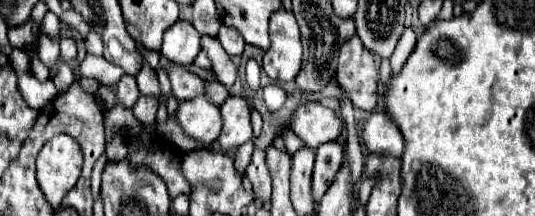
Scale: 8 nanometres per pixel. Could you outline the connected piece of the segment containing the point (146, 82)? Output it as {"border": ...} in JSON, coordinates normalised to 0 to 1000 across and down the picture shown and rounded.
{"border":[[[267,292],[267,319],[264,338],[256,347],[256,384],[260,384],[260,412],[264,412],[264,440],[286,440],[293,458],[301,458],[301,403],[297,403],[297,375],[293,375],[293,347],[290,329]]]}

